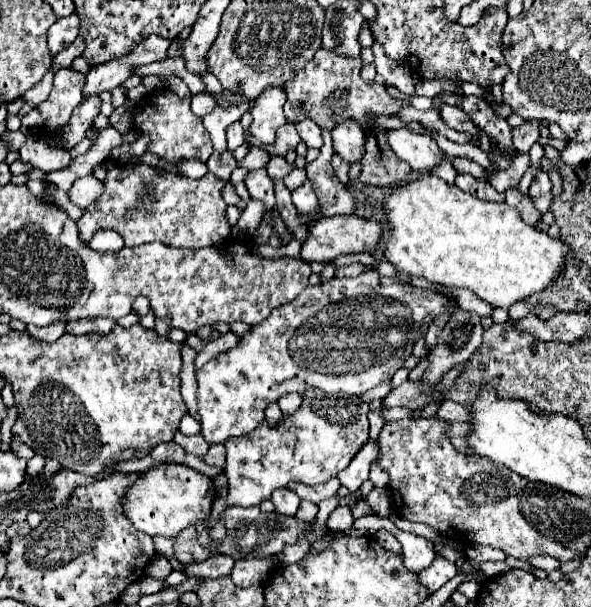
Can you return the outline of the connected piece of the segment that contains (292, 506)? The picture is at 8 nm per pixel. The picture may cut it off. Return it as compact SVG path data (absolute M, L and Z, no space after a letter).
M281 488L281 490L273 492L271 502L275 504L275 512L279 512L279 514L295 514L301 500L299 500L299 496L293 490Z

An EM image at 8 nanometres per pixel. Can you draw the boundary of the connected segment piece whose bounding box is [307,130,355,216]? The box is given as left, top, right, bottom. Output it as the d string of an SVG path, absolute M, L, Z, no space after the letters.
M323 130L323 146L321 156L307 164L307 178L313 182L313 190L319 198L321 214L323 216L337 216L337 214L353 214L355 212L355 198L347 190L345 184L341 184L331 168L331 132Z

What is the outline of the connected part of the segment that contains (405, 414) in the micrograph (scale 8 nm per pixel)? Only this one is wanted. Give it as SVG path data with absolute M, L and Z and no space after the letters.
M397 406L397 408L387 408L387 410L383 412L383 418L385 418L385 420L399 420L399 418L411 418L411 414L413 414L411 408L401 408L401 406Z

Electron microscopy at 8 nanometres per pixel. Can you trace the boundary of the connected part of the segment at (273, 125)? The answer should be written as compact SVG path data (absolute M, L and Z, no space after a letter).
M277 86L267 88L257 98L257 104L251 108L253 122L249 130L253 138L265 146L273 146L273 142L277 140L277 130L289 122L283 114L283 104L285 104L285 90Z

